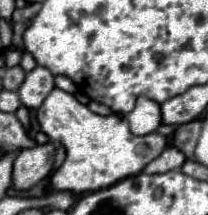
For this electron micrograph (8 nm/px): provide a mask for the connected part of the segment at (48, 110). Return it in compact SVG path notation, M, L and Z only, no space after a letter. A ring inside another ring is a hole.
M53 88L49 100L45 100L45 104L41 104L41 108L37 110L37 120L41 130L53 142L61 142L67 150L65 162L51 178L49 192L71 190L81 196L85 192L109 188L123 178L141 174L141 170L151 160L155 160L167 146L165 136L157 132L147 136L135 136L131 134L125 118L119 118L115 114L99 116L91 112L89 106L81 104L73 94L61 88Z

